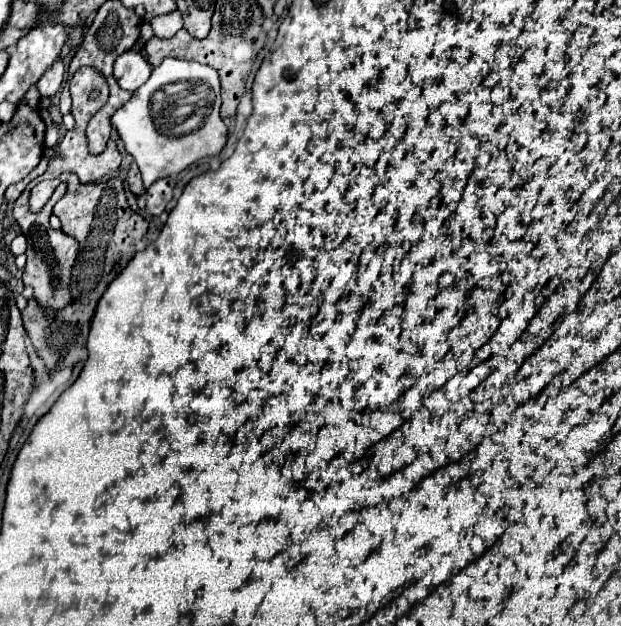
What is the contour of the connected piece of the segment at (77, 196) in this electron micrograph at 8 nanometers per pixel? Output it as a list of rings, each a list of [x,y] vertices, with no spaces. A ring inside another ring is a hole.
[[[63,175],[69,181],[67,193],[55,203],[53,213],[61,219],[63,233],[75,237],[79,241],[79,255],[73,265],[73,279],[71,279],[71,305],[63,307],[55,317],[47,317],[35,299],[31,297],[27,307],[21,311],[25,329],[33,341],[37,353],[45,359],[45,365],[51,373],[71,367],[75,363],[83,363],[87,359],[87,333],[89,323],[95,313],[97,301],[101,299],[107,285],[125,269],[125,265],[135,255],[137,241],[143,239],[147,233],[147,221],[135,213],[127,205],[125,189],[121,179],[109,179],[103,183],[81,183],[77,175]]]

